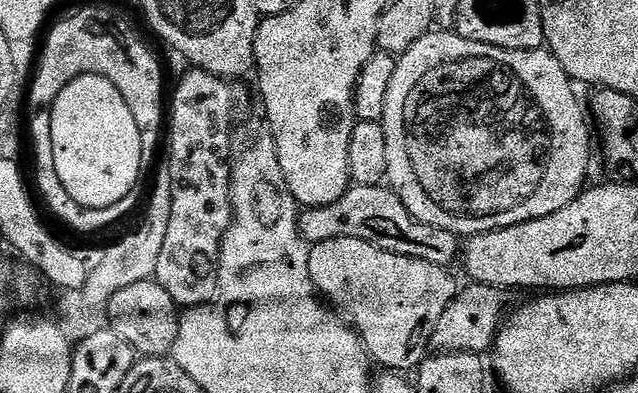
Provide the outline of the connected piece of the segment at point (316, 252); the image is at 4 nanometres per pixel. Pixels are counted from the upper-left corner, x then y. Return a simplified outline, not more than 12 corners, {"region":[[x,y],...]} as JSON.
{"region":[[360,238],[310,249],[314,291],[410,374],[459,285]]}

